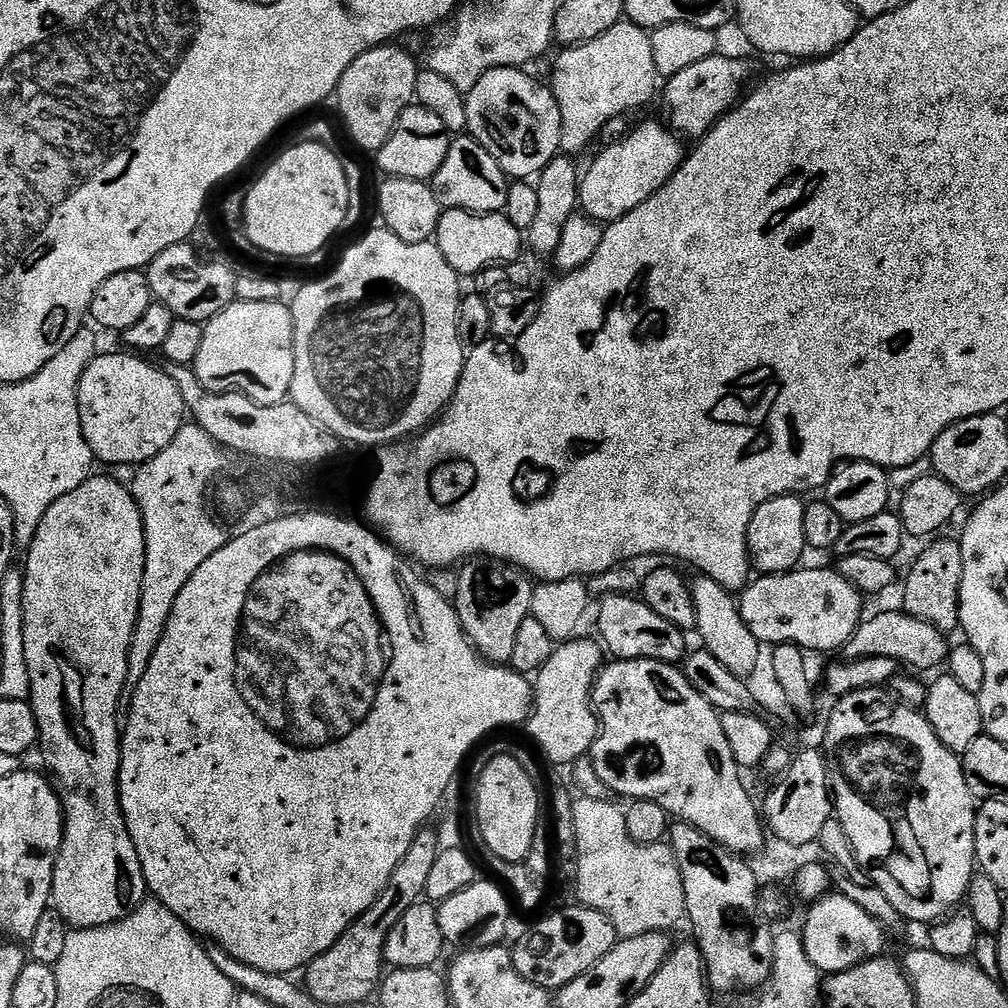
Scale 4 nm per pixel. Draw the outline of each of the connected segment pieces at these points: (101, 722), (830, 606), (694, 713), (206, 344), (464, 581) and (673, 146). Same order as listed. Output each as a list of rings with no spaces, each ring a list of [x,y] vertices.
[[[93,474],[89,476],[86,482],[82,482],[82,486],[78,486],[78,490],[70,490],[70,494],[66,494],[62,498],[58,498],[58,502],[54,502],[54,506],[50,506],[50,510],[46,510],[46,515],[42,517],[42,523],[38,525],[38,534],[34,534],[34,542],[30,542],[26,553],[28,561],[22,565],[24,574],[24,589],[22,590],[22,606],[24,607],[24,637],[26,638],[26,666],[30,666],[30,690],[32,695],[30,703],[32,710],[37,718],[37,730],[39,732],[39,747],[44,747],[44,760],[48,763],[48,768],[52,771],[51,779],[54,781],[54,788],[62,797],[62,807],[64,809],[64,841],[60,847],[60,853],[56,856],[56,865],[54,866],[54,878],[52,879],[52,898],[50,901],[51,907],[64,919],[73,929],[78,928],[97,928],[106,924],[113,924],[122,918],[126,918],[139,904],[143,904],[146,897],[149,895],[148,883],[144,881],[144,871],[142,870],[142,862],[138,858],[138,850],[134,846],[134,842],[130,838],[130,830],[126,826],[126,818],[122,814],[122,806],[120,805],[120,742],[122,739],[122,725],[116,721],[116,711],[118,710],[118,698],[122,694],[122,690],[126,686],[126,674],[128,673],[128,655],[130,654],[130,642],[134,638],[134,626],[138,622],[138,610],[140,609],[140,599],[142,598],[142,574],[146,570],[146,534],[144,533],[144,523],[142,522],[142,514],[136,499],[132,497],[131,487],[127,483],[119,484],[116,480],[111,480],[108,476],[99,476]]]
[[[835,567],[803,568],[753,579],[739,593],[740,617],[764,646],[794,644],[809,653],[843,649],[862,623],[862,594]]]
[[[617,660],[611,661],[612,665],[601,667],[599,676],[596,677],[596,685],[592,687],[592,703],[596,709],[597,717],[600,721],[600,734],[592,743],[590,759],[598,778],[608,787],[609,793],[617,792],[620,796],[629,796],[629,801],[652,800],[662,810],[668,813],[669,817],[679,818],[688,824],[695,825],[706,835],[714,838],[719,844],[722,844],[737,854],[759,853],[764,847],[766,839],[766,828],[762,823],[761,813],[758,811],[758,804],[752,801],[750,793],[744,789],[744,784],[740,781],[742,769],[737,766],[734,754],[730,754],[730,742],[726,742],[726,734],[722,730],[720,721],[721,713],[712,707],[698,690],[690,686],[690,682],[685,678],[683,671],[675,664],[666,664],[662,660]]]
[[[236,300],[204,324],[202,350],[195,362],[196,377],[211,392],[240,392],[256,404],[283,404],[289,399],[294,378],[294,326],[289,305],[278,302]]]
[[[491,558],[465,563],[460,570],[454,607],[462,630],[487,663],[507,665],[518,643],[518,630],[532,610],[533,581],[527,572]]]
[[[663,123],[644,124],[636,128],[625,140],[609,146],[596,156],[588,173],[579,177],[579,207],[583,215],[607,226],[630,214],[646,202],[680,169],[686,159],[686,148],[679,135],[673,134]]]

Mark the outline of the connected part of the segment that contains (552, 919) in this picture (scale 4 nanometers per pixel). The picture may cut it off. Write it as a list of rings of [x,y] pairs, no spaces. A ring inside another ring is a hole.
[[[560,908],[544,916],[516,945],[511,945],[512,964],[523,976],[535,978],[549,990],[559,990],[584,972],[589,972],[617,942],[616,927],[605,912],[597,908]]]

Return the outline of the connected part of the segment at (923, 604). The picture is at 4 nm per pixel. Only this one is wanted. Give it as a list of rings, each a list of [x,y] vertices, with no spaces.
[[[936,538],[931,541],[932,544],[916,561],[912,564],[912,569],[908,572],[908,581],[904,584],[904,604],[902,604],[903,611],[907,612],[908,615],[921,620],[922,622],[930,625],[930,627],[935,628],[937,632],[943,634],[950,634],[950,632],[956,632],[960,627],[960,587],[962,586],[962,550],[960,549],[959,539],[952,538],[952,540],[940,540],[944,538]]]

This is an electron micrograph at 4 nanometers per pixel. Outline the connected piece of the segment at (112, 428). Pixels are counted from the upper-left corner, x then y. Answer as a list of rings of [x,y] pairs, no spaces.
[[[119,351],[97,355],[82,376],[82,434],[99,463],[139,466],[174,442],[174,434],[186,423],[186,413],[182,394],[163,367],[147,364],[143,355]]]

